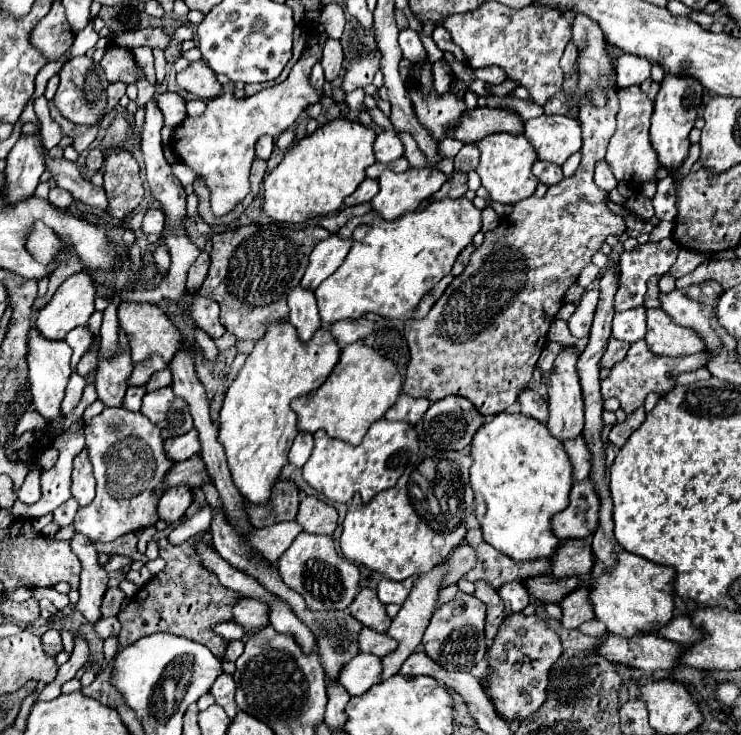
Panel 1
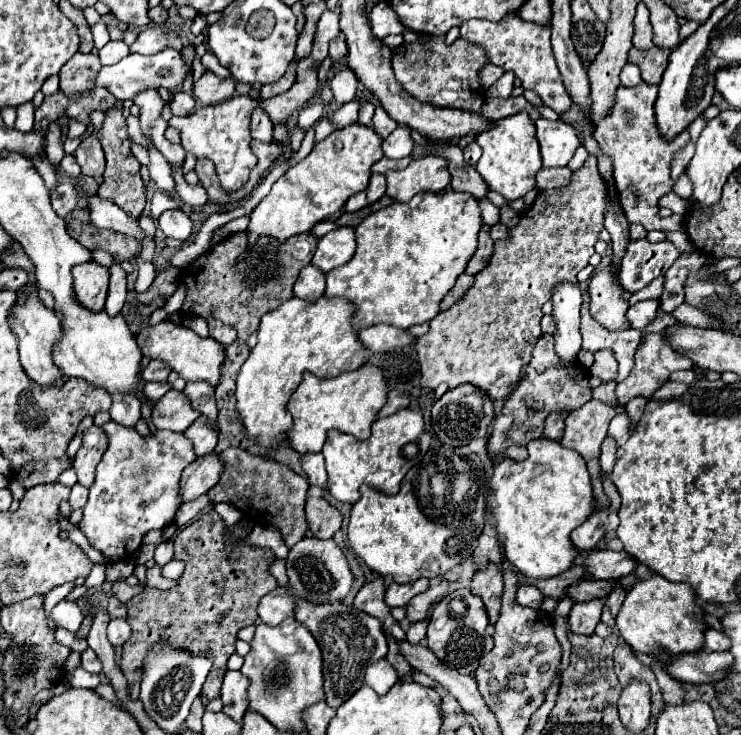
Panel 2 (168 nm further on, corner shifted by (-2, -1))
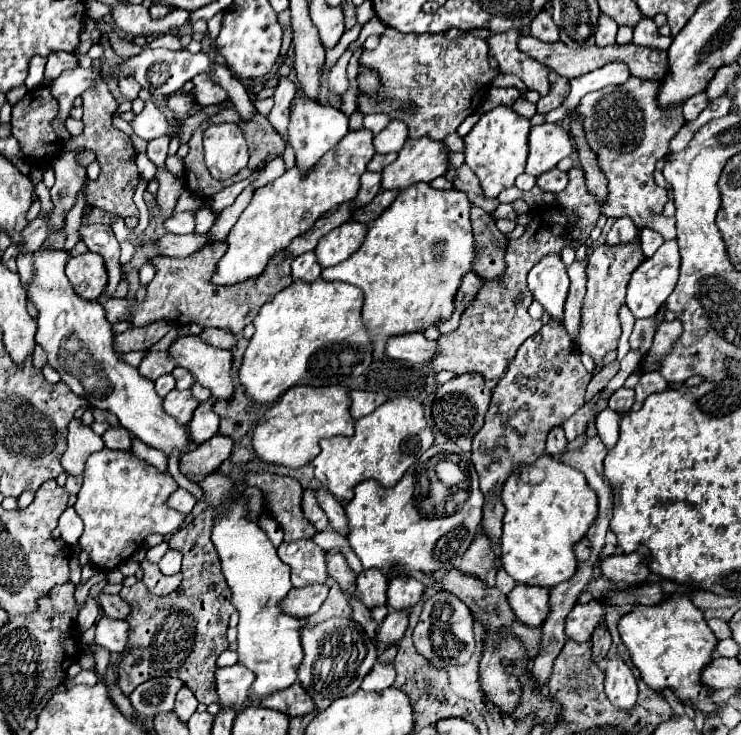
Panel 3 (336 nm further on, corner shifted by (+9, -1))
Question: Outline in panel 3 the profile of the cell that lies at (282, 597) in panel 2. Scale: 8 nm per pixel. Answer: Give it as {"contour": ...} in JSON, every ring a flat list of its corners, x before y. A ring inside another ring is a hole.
{"contour":[[320,583,320,585,308,585,308,587,300,587,300,589,292,589,286,599,282,601,284,611,288,611,290,615,296,615,298,619,306,619,312,613,316,613,326,595,328,595,330,585,328,583]]}

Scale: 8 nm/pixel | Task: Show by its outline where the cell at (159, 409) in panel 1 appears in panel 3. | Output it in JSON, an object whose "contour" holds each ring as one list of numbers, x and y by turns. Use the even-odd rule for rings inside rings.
{"contour":[[172,389,166,397,164,397,164,411,176,419,180,419,180,423,188,425,192,415,194,415,194,409,198,407,198,401,192,397,192,391,178,391,178,389]]}

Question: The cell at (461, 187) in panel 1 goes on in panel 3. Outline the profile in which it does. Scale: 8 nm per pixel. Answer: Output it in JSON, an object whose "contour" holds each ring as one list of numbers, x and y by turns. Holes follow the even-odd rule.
{"contour":[[462,165,460,169,454,169,454,167,448,167,448,173,446,177,450,181,456,183,456,189,464,191,470,199,470,203,482,207,486,213,494,213,496,207,498,207,498,199,488,199,484,193,482,193,482,187,476,179,476,175,470,171,468,165]]}

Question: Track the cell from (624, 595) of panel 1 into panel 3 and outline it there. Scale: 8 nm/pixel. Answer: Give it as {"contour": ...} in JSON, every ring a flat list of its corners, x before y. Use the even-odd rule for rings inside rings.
{"contour":[[674,595,654,607,638,605,620,619,618,631,624,645,632,653,634,665,642,673,642,681,652,691,662,693,670,689,680,703,690,703,706,715,718,711,718,705,710,697,710,689,700,681,700,673,708,661,712,661,712,651,718,639,708,627,702,611,694,607,688,595]]}

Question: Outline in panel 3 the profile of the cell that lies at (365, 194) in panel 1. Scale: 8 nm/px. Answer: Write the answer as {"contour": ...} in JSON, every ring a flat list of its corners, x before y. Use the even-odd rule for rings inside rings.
{"contour":[[366,171,366,173,362,175,360,193,358,193,358,197,354,199,356,203,360,203,360,207,366,205,366,203,370,203,370,201,376,197,376,193,380,191,380,179,382,179,382,173,370,173,370,171]]}

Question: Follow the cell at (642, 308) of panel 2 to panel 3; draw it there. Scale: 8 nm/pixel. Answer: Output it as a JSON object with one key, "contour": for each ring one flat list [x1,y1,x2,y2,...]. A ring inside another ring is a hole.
{"contour":[[664,241,660,249,632,273,632,279,628,283,628,295,626,295,626,305,632,311,632,315,636,319,646,319,648,315,654,315,662,307,662,303,668,299,668,295,674,291,678,275,680,275,678,243]]}

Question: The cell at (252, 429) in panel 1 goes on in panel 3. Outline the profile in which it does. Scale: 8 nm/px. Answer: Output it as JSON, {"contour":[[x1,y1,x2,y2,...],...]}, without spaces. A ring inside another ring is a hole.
{"contour":[[318,277,314,283,298,279,280,291,260,309,260,315,254,319,256,333,250,339,244,353,244,363,240,367,240,383,246,387,248,397,266,405,284,395,292,385,338,385,344,379,362,375,370,367,374,353,372,339,362,321,362,305,364,295,360,287,340,281,326,281,322,277]]}

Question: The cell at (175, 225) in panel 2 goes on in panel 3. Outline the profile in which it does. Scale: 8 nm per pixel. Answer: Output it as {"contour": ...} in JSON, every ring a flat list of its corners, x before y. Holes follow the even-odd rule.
{"contour":[[182,211,182,213,174,213,170,219,164,221,164,227,168,233,192,233,196,219,194,219,196,211]]}

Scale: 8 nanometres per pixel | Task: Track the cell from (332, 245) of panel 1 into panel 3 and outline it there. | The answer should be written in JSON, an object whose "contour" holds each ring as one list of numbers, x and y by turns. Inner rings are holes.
{"contour":[[348,221,336,229,332,229,328,235,324,235,316,247,316,255,318,255,318,263,326,269,326,267,334,267,342,261,348,259,348,255,356,253,360,249,360,245,364,243,364,235,366,235,366,225,364,223,356,223,356,221]]}

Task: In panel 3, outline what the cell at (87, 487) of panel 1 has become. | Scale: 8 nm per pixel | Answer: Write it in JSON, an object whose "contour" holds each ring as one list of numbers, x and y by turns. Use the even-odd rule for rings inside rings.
{"contour":[[72,419,68,425,68,449,62,455,62,467,68,475,82,475,86,459,104,449,102,437,98,437,82,419]]}

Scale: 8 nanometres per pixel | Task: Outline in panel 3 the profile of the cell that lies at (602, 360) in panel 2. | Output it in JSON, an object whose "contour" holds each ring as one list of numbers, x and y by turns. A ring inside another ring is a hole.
{"contour":[[640,239,622,243,622,245,600,245,594,249,594,253,588,259,588,291,582,301,582,311,580,311,582,321,574,337,574,345,582,353,592,355,596,365,602,363,602,357,608,351,614,351,618,347,618,337,620,337,618,309,626,301,626,287,628,287,630,275,640,267,644,259,646,257,640,249]]}

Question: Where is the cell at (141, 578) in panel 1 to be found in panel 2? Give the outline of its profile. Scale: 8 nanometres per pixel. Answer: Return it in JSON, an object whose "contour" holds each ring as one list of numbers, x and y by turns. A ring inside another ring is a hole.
{"contour":[[155,565,153,569,147,569,147,587,155,587,155,589,169,589,171,585,175,585,177,581,171,581,171,579,165,579,161,575,161,569,159,565]]}

